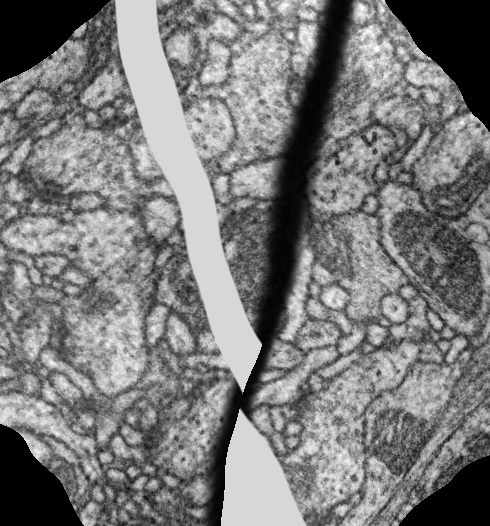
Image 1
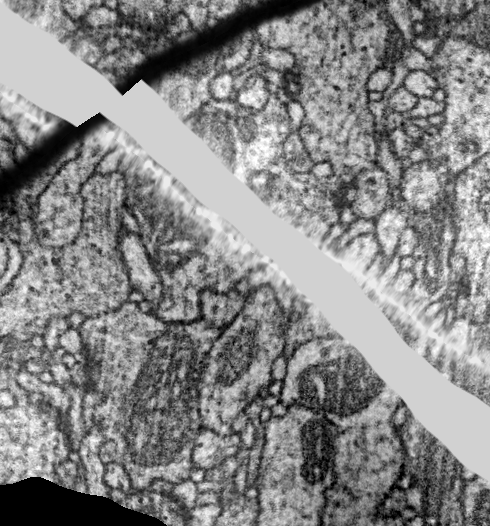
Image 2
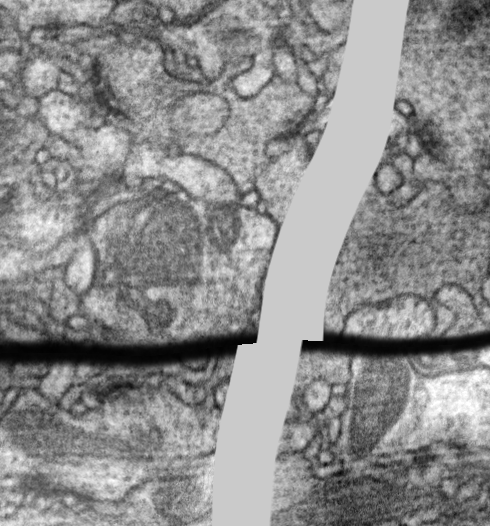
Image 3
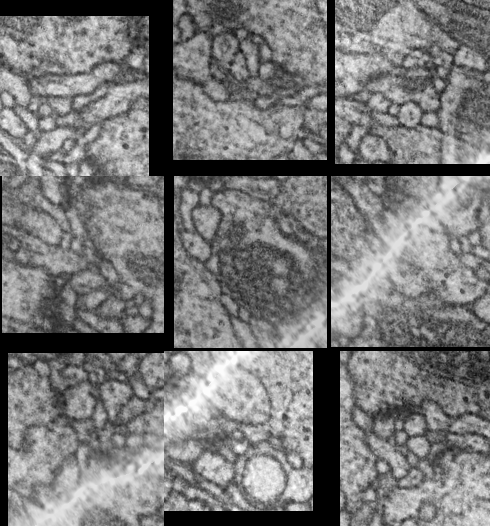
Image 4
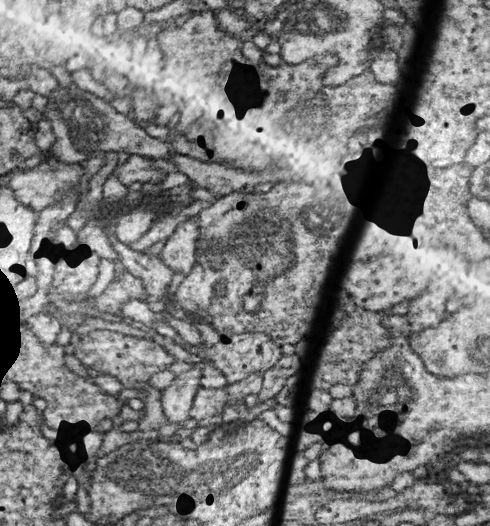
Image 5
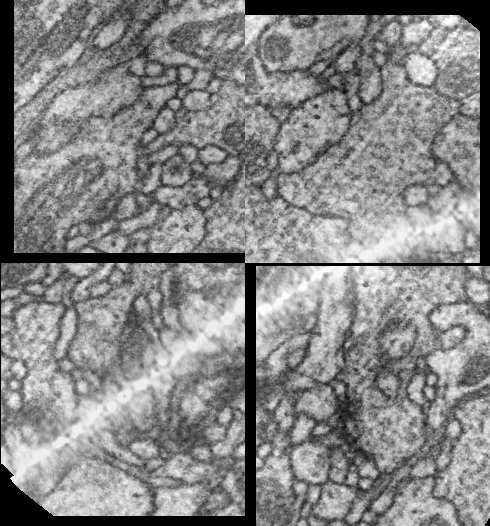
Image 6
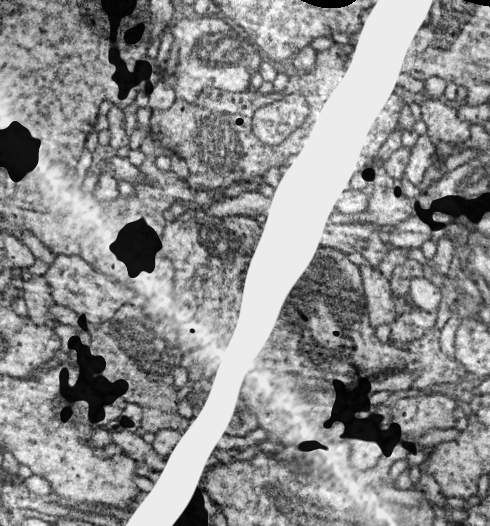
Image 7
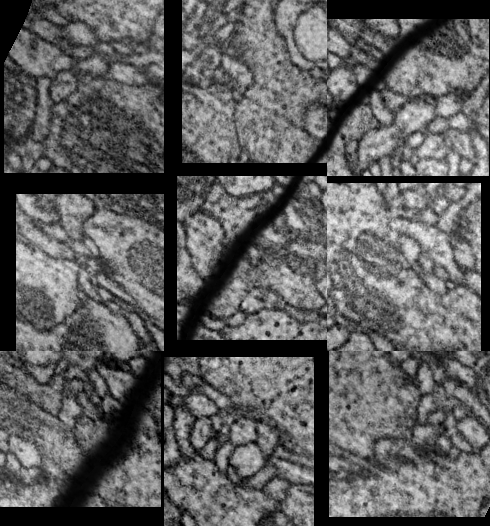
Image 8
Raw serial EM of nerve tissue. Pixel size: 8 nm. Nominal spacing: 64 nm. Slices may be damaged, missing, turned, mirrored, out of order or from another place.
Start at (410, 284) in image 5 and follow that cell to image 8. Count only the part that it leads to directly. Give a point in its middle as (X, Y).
(138, 257)

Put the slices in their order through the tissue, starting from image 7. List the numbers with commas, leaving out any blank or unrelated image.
7, 5, 6, 3, 1, 4, 2, 8

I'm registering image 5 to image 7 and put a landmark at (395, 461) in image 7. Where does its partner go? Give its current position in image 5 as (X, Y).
(144, 402)

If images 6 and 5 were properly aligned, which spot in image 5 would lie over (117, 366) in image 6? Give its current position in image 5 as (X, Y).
(97, 322)

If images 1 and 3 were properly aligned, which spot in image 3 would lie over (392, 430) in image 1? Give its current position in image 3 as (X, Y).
(182, 487)

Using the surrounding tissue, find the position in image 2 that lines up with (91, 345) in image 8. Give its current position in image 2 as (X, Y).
(331, 378)

